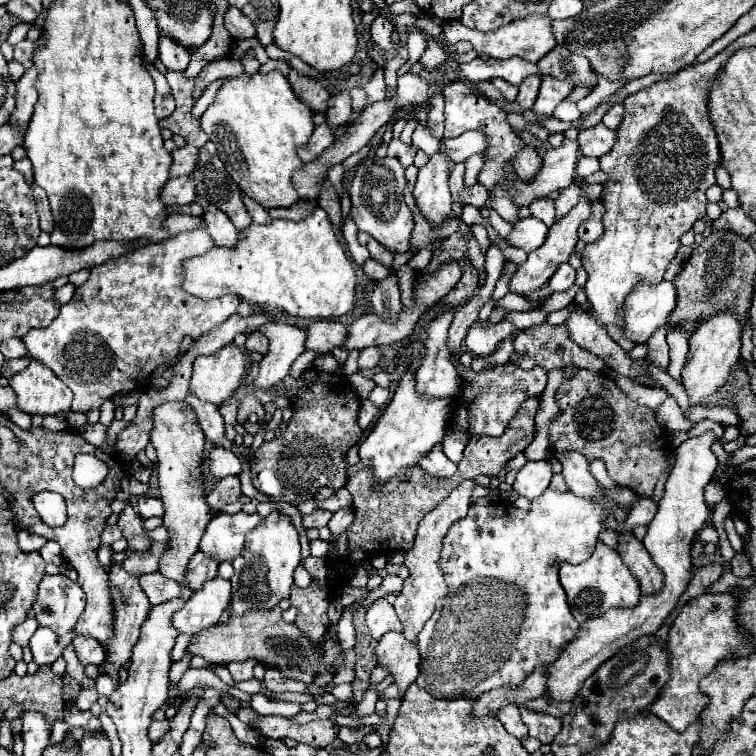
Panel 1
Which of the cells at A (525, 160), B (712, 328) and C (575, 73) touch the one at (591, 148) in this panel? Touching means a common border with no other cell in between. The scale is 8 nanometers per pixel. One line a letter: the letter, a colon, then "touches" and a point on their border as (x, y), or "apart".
A: apart
B: apart
C: apart

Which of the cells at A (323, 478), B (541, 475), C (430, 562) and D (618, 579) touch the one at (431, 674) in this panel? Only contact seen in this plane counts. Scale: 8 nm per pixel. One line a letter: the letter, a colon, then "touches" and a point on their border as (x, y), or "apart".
A: apart
B: touches (541, 495)
C: touches (442, 572)
D: touches (562, 585)

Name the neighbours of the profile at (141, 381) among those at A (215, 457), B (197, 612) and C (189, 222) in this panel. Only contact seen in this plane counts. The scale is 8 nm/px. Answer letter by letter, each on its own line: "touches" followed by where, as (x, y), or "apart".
A: apart
B: apart
C: touches (187, 231)

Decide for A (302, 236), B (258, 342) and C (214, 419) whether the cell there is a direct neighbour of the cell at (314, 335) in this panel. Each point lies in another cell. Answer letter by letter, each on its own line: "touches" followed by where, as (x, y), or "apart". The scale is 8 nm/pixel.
A: touches (326, 319)
B: apart
C: apart

